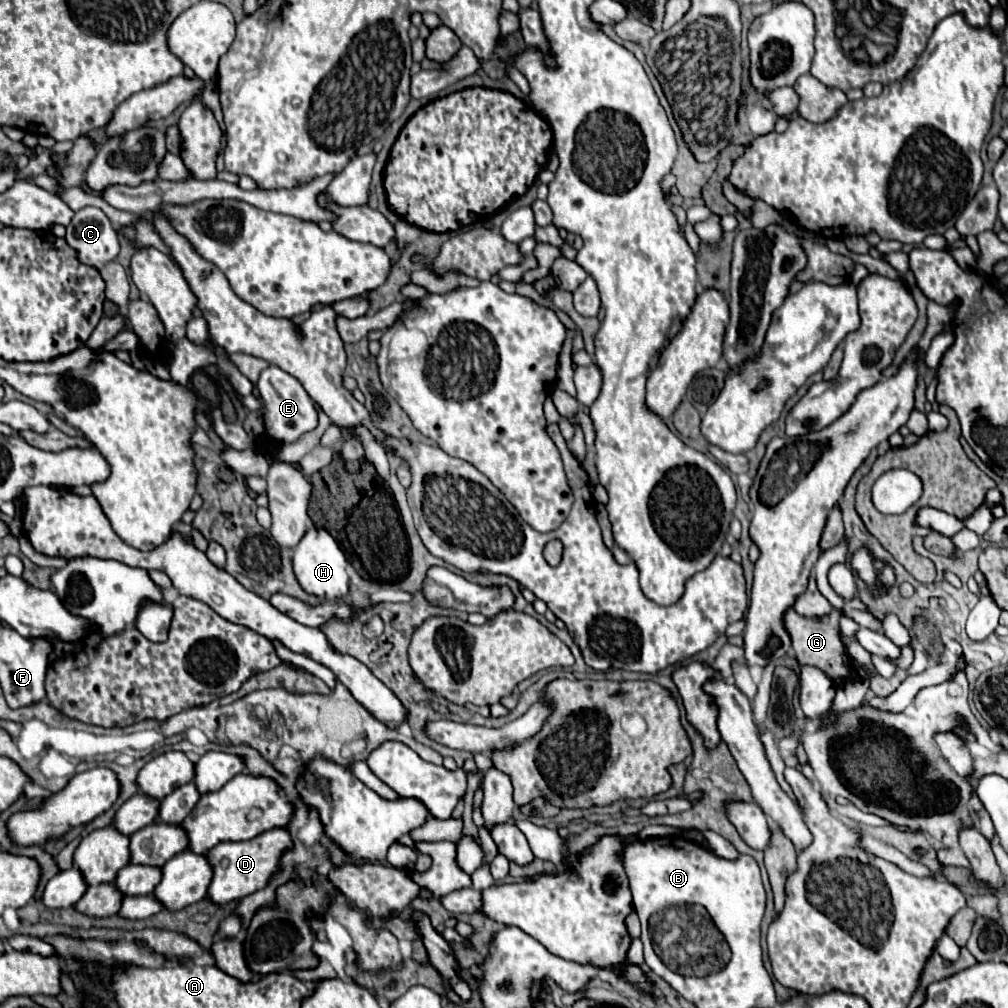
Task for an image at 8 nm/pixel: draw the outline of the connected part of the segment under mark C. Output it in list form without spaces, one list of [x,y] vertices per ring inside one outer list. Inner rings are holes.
[[[86,206],[78,210],[66,230],[66,242],[88,266],[102,268],[120,252],[118,234],[114,232],[114,226],[100,208]]]

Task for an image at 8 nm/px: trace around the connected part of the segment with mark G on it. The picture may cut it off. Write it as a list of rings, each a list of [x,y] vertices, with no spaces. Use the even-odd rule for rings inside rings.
[[[836,608],[826,617],[826,620],[806,620],[804,616],[798,616],[794,610],[790,610],[790,616],[786,616],[786,628],[790,628],[790,638],[792,638],[792,648],[796,652],[796,658],[800,664],[812,664],[826,672],[826,676],[840,686],[846,682],[850,674],[850,660],[846,656],[844,644],[840,642],[840,612]]]

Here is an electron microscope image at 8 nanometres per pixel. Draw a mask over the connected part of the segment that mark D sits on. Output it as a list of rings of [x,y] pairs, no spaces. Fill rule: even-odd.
[[[274,828],[270,832],[262,832],[252,840],[244,840],[244,842],[222,842],[218,846],[214,846],[206,858],[212,866],[212,882],[208,886],[208,894],[206,898],[212,904],[228,904],[234,902],[238,898],[244,898],[260,888],[264,888],[270,880],[270,876],[276,872],[278,868],[278,858],[282,856],[282,852],[286,848],[292,846],[292,838],[284,828]]]

